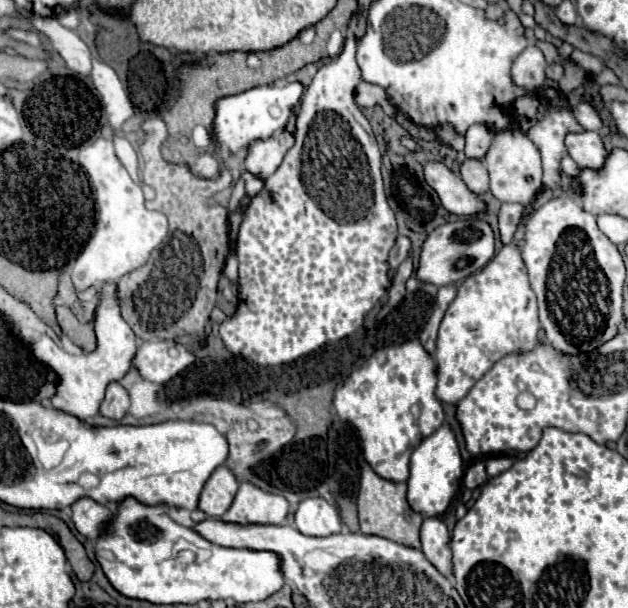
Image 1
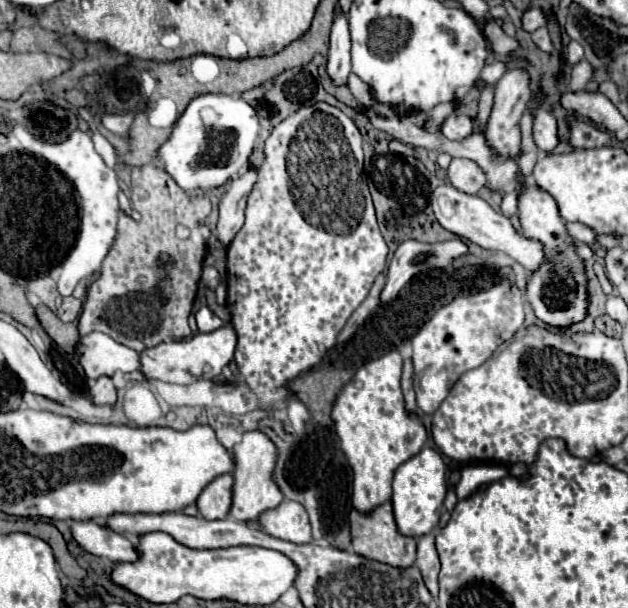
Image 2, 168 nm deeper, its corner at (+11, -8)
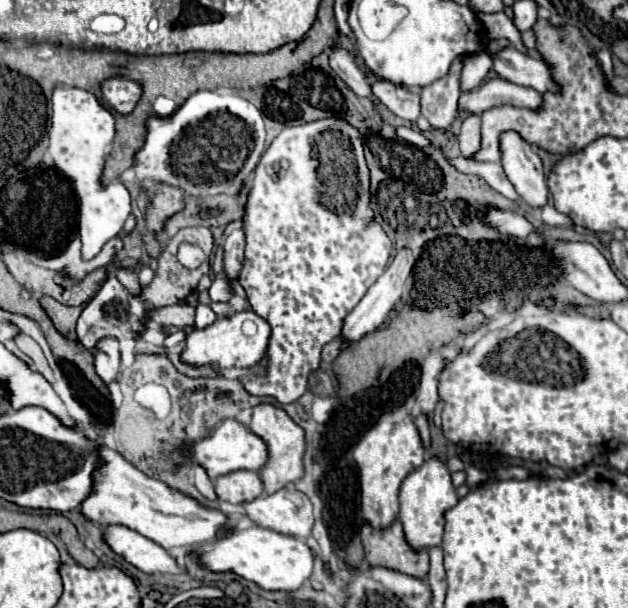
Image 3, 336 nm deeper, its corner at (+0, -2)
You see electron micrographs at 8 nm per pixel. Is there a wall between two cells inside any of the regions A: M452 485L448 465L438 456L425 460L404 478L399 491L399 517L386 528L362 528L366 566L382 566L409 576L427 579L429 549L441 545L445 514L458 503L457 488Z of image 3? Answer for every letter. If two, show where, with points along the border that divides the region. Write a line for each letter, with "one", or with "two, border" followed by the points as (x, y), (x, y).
A: two, border (398, 517), (405, 539), (416, 549), (422, 547), (428, 549)

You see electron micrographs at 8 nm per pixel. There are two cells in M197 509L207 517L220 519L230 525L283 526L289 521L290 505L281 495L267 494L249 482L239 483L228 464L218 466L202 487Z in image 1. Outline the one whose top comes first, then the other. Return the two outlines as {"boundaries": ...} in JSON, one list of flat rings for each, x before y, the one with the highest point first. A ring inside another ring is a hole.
{"boundaries":[[[230,465,218,466,202,487,197,509,208,518,220,519,230,508,240,485]],[[243,482,230,508,220,516,230,525,283,526,289,521,290,505,281,495,267,494,249,482]]]}

